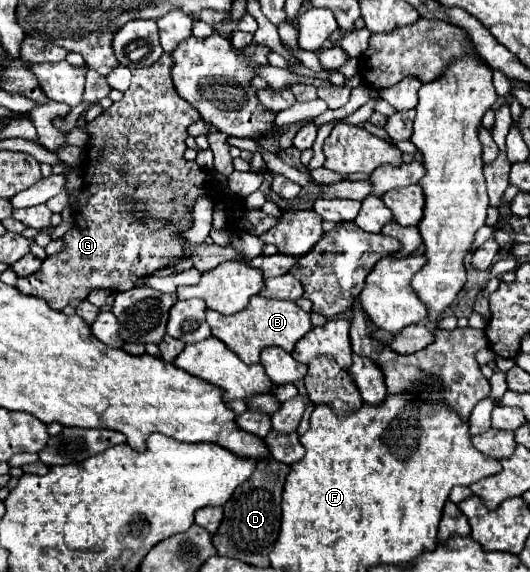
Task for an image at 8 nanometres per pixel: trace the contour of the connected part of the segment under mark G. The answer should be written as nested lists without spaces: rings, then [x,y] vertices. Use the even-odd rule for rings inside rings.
[[[164,52],[150,68],[132,70],[132,84],[124,92],[124,98],[86,124],[90,150],[82,160],[82,174],[88,202],[74,210],[74,226],[62,238],[64,250],[48,256],[36,274],[18,278],[16,288],[22,294],[42,298],[52,310],[62,310],[70,300],[84,300],[94,288],[116,292],[134,288],[138,278],[150,276],[164,268],[168,260],[182,256],[182,232],[192,226],[192,208],[196,200],[204,196],[214,202],[214,210],[226,212],[230,226],[252,236],[262,236],[278,224],[280,216],[248,208],[244,200],[216,188],[208,180],[208,172],[195,161],[184,160],[186,128],[200,120],[200,114],[174,90],[170,78],[172,66],[172,54]],[[122,196],[134,198],[134,206],[130,206],[130,202],[118,202]],[[132,212],[144,212],[146,218],[166,220],[180,228],[150,230],[142,224],[142,218],[136,218]]]

